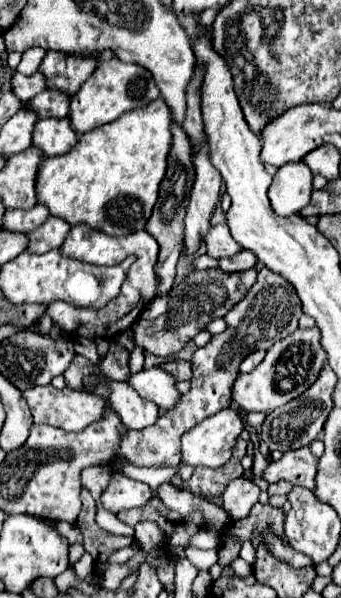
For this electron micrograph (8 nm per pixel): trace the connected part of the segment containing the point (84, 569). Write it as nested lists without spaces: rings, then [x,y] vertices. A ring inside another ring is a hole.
[[[86,552],[76,564],[72,564],[72,570],[76,572],[76,576],[78,576],[80,580],[84,580],[86,576],[90,576],[92,570],[94,570],[94,560],[92,560],[92,556]]]

